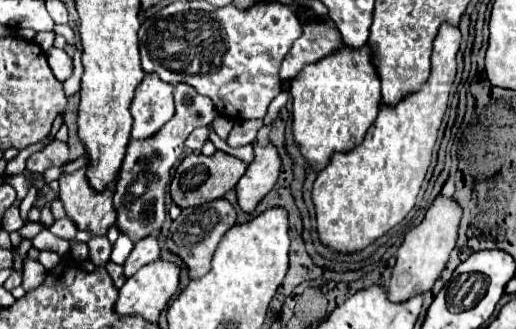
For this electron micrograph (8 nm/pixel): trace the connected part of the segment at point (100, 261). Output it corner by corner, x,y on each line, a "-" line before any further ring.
93,237
87,241
89,247
89,259
95,267
105,267
111,255
111,243
107,241
107,237

